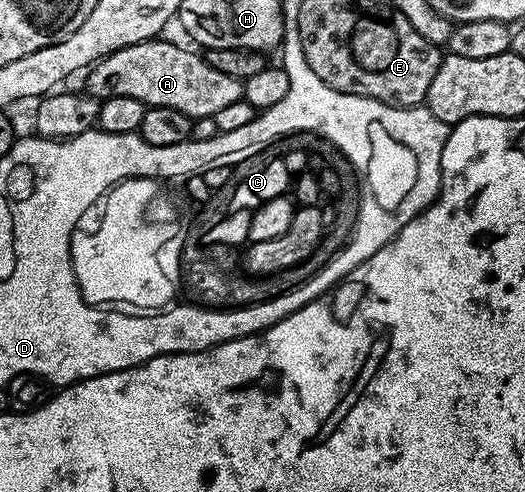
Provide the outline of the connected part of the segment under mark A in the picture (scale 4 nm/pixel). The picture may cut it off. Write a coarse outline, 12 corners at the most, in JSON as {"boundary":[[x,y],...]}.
{"boundary":[[174,41],[126,45],[89,70],[91,97],[140,99],[195,119],[243,82]]}

